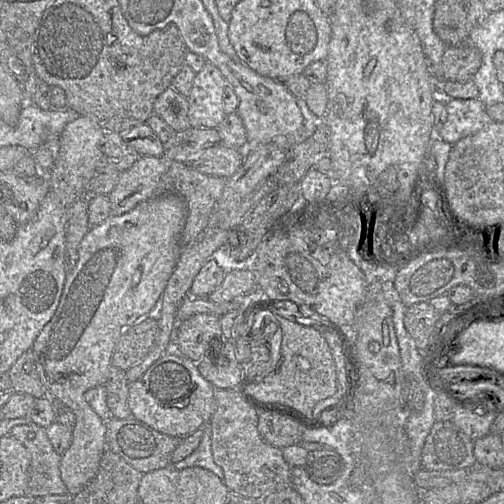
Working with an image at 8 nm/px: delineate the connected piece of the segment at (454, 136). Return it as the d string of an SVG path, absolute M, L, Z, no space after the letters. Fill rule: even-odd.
M478 98L448 99L446 108L447 121L436 132L436 136L452 145L493 122L486 111L486 105Z

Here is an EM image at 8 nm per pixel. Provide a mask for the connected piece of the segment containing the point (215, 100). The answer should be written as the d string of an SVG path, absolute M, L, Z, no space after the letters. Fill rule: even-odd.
M206 62L202 70L196 73L192 88L187 96L190 127L196 129L217 129L226 115L223 107L223 94L226 85L226 80L221 71L210 62Z

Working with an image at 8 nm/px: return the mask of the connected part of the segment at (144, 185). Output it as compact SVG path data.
M140 156L129 169L120 173L116 186L108 194L108 199L111 203L111 216L122 215L144 201L169 193L177 194L185 200L187 205L187 218L179 238L179 245L182 251L183 248L192 246L207 227L210 216L214 212L216 204L222 195L225 181L226 179L200 173L186 163L173 161L164 156Z

